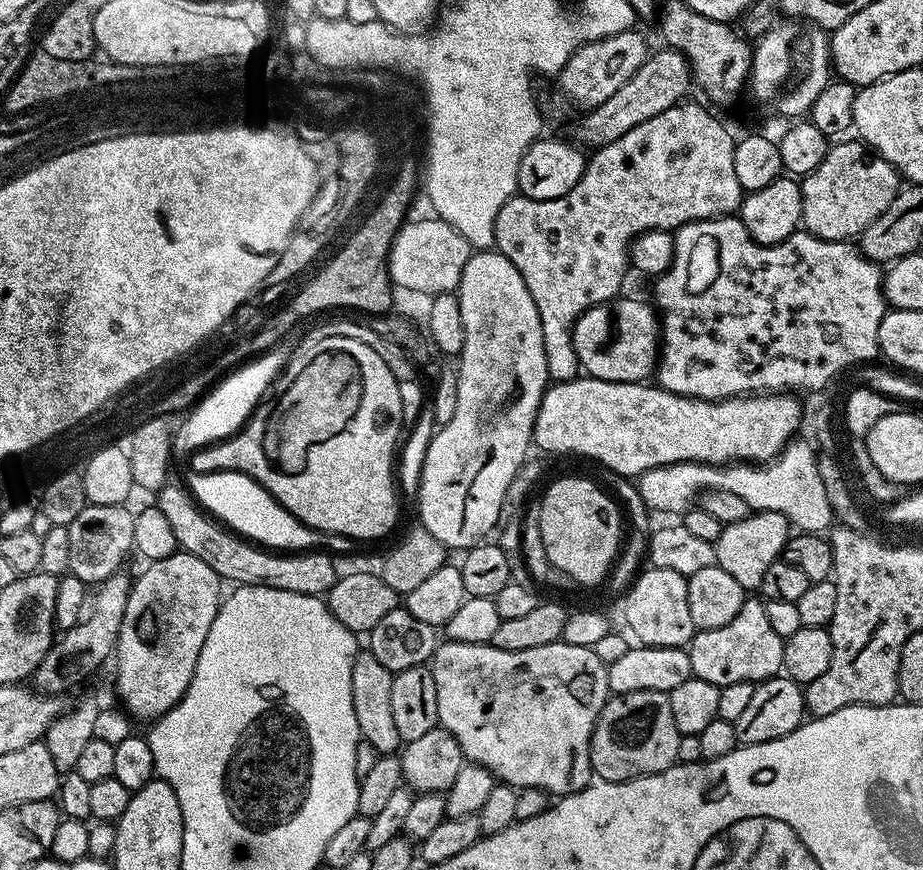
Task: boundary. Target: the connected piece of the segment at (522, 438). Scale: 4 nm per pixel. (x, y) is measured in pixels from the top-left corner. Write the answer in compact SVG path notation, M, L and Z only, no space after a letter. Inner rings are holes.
M495 250L473 251L462 270L458 295L464 331L458 357L460 368L455 369L458 406L454 406L454 418L435 429L426 450L418 493L419 523L448 550L467 550L481 543L487 537L484 535L500 524L499 511L504 507L504 495L529 455L528 444L530 448L533 443L532 427L538 406L544 391L550 387L546 346L542 342L542 318L538 318L538 306L534 306L534 298L530 298L530 290L514 262Z

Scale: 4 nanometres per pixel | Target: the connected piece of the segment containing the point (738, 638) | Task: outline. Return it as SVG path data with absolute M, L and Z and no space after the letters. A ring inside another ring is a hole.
M745 599L742 610L738 610L738 614L734 614L734 619L726 622L726 626L718 626L714 630L705 632L697 631L696 635L692 637L691 644L687 645L692 675L702 678L702 682L710 682L721 689L726 686L734 686L734 682L750 682L757 685L762 680L771 680L772 677L781 675L784 667L785 640L770 627L770 621L766 618L764 600L755 599Z

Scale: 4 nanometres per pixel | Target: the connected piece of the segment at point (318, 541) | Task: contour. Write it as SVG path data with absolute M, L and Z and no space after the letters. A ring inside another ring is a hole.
M223 470L204 473L191 472L187 478L186 484L191 495L206 512L235 533L267 549L301 552L308 549L325 548L327 551L336 553L350 552L358 546L357 541L350 536L319 531L302 523L292 512L288 512L277 503L256 480L242 472L225 472Z

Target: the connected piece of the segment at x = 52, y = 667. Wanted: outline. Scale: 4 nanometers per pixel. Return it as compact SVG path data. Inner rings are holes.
M121 570L110 574L110 578L101 582L95 589L86 618L81 619L79 624L75 624L53 643L52 649L44 655L42 662L33 672L32 686L35 691L41 695L60 696L82 678L98 671L103 666L104 659L108 655L109 659L115 653L116 639L122 626L122 614L126 614L126 602L132 589L133 577L127 576L126 572Z

